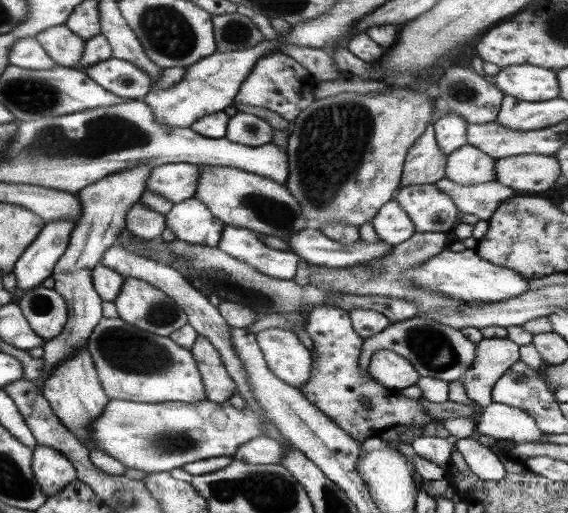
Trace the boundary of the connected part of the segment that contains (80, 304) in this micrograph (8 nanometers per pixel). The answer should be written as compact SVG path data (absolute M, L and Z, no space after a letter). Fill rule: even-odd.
M146 164L122 170L115 174L110 174L95 184L85 186L77 192L77 196L82 203L82 214L76 222L76 227L72 231L69 245L64 254L58 259L56 268L50 278L46 278L42 287L54 289L64 297L68 307L68 321L64 325L60 335L46 341L43 344L44 367L38 379L33 380L34 386L42 390L44 380L50 376L52 368L76 352L80 352L84 346L87 346L89 336L92 334L96 325L103 318L103 300L96 292L92 280L92 269L96 268L102 260L104 252L118 243L120 233L126 229L126 213L134 204L138 203L144 191L146 182L151 174L151 168Z

